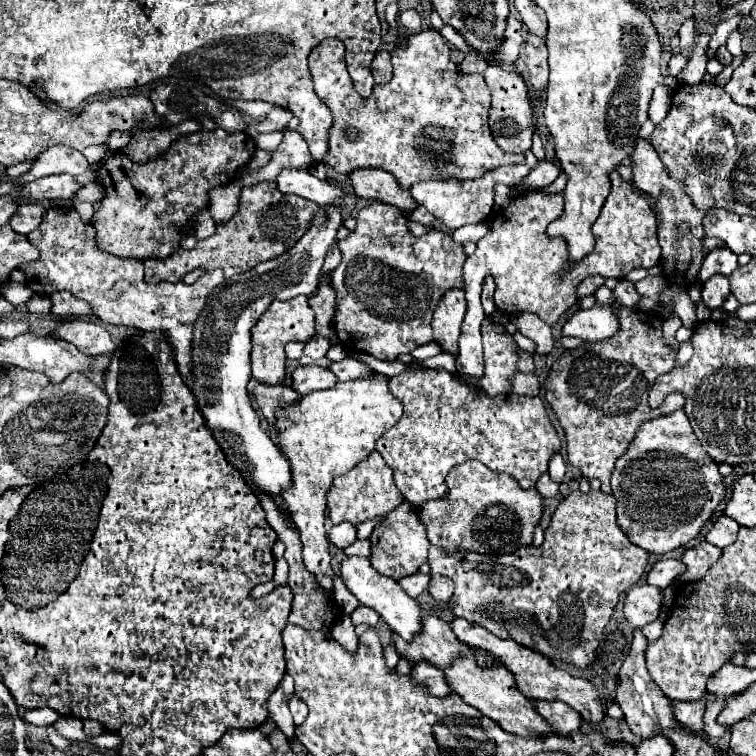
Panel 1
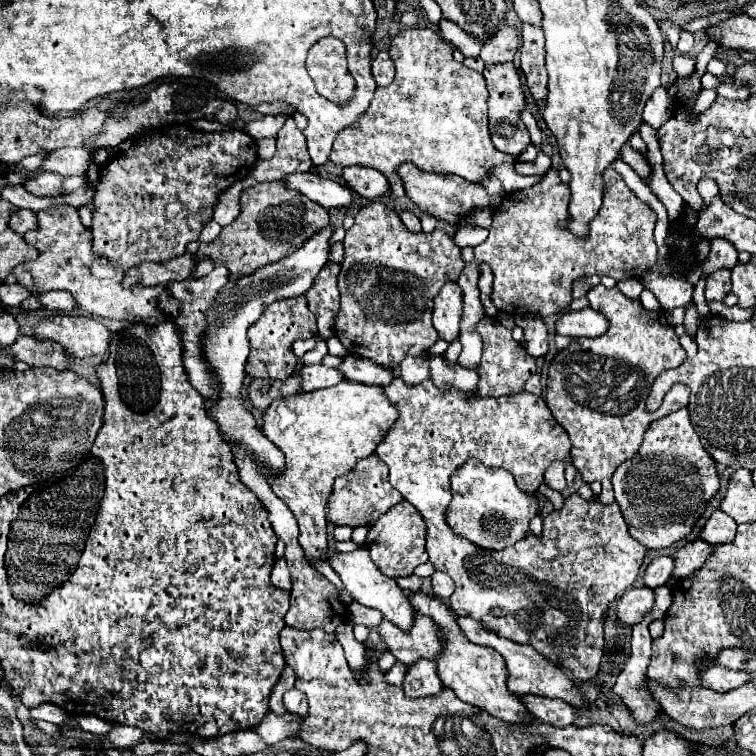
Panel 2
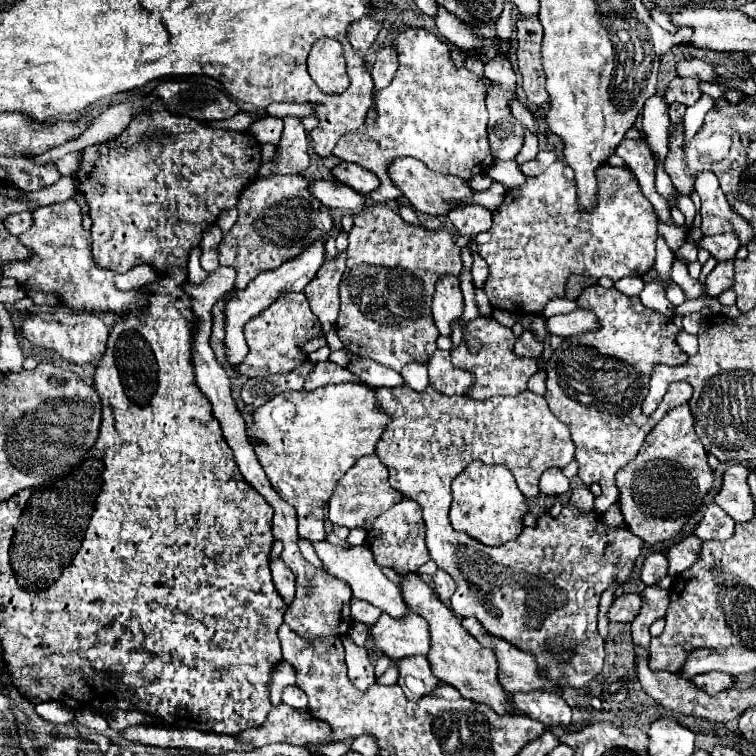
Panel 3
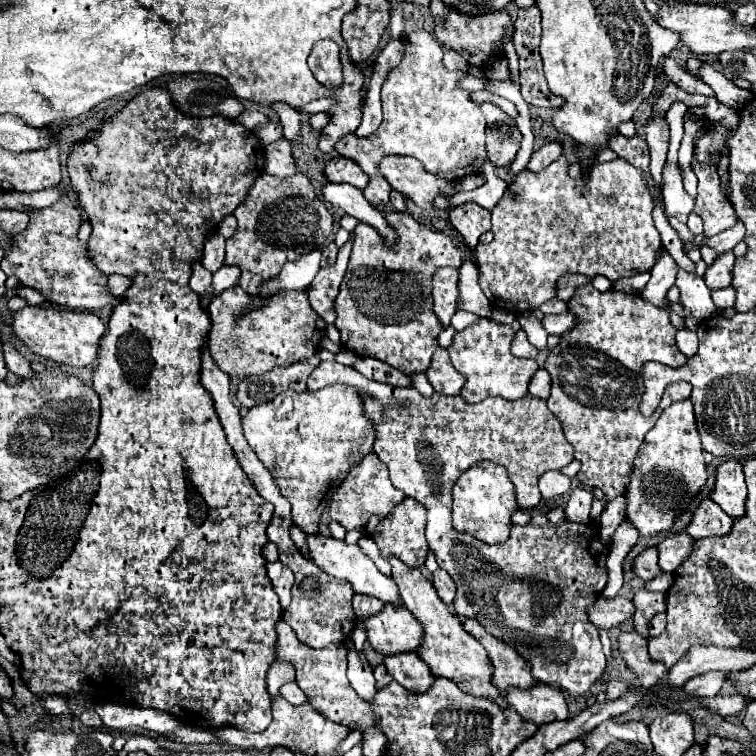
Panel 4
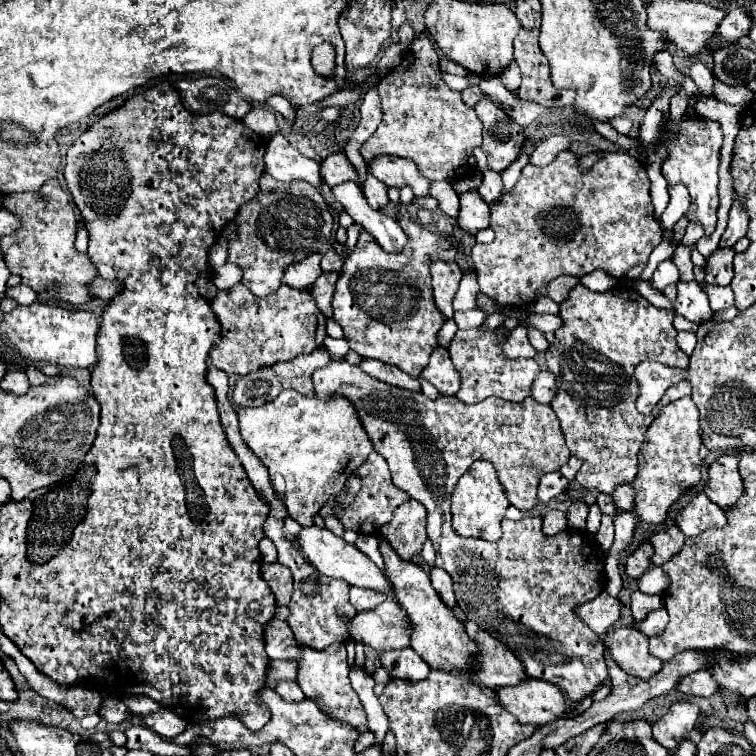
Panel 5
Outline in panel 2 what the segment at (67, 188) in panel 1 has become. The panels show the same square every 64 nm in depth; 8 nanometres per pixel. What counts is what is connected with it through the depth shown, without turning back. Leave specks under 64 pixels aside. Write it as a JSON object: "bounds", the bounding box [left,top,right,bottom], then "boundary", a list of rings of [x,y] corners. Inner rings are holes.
{"bounds":[24,172,62,196],"boundary":[[[38,172],[38,178],[24,182],[26,190],[34,196],[56,196],[60,194],[62,176],[56,172]]]}

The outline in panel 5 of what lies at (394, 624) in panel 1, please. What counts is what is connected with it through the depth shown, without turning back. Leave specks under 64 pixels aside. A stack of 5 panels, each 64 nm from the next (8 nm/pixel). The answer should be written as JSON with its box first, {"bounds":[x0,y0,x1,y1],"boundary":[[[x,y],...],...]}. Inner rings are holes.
{"bounds":[296,526,388,590],"boundary":[[[304,526],[300,530],[300,534],[296,536],[296,542],[300,546],[300,550],[304,552],[304,556],[308,558],[308,562],[322,574],[328,578],[340,578],[346,580],[352,586],[360,586],[360,588],[372,588],[372,590],[386,590],[388,582],[384,580],[382,570],[362,552],[358,550],[354,544],[344,542],[340,536],[332,534],[326,526]]]}

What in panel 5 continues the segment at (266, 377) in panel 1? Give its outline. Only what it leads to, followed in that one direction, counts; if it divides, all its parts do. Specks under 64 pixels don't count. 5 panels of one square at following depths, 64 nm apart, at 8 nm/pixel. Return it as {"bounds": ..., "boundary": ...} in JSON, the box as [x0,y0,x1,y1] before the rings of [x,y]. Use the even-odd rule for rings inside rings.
{"bounds":[212,284,326,374],"boundary":[[[244,284],[230,290],[218,290],[212,300],[212,310],[222,324],[222,342],[212,350],[212,364],[228,374],[248,374],[272,364],[290,361],[298,354],[316,350],[318,334],[326,338],[326,316],[316,306],[314,298],[304,292],[282,284],[278,292],[266,298],[254,296]]]}

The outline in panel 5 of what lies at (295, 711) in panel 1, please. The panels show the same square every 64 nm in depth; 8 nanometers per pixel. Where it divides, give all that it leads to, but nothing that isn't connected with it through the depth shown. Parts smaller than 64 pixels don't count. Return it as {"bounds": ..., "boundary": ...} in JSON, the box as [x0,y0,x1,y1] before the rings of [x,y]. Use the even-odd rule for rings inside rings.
{"bounds":[274,680,304,702],"boundary":[[[280,680],[276,686],[274,686],[274,692],[280,694],[286,702],[298,702],[304,698],[304,692],[300,690],[300,686],[292,680]]]}

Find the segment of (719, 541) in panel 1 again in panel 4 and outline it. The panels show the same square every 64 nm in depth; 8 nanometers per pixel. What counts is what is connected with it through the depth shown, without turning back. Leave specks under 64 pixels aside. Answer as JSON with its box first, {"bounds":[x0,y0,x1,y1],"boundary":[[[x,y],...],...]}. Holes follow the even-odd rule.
{"bounds":[686,498,734,538],"boundary":[[[704,498],[694,510],[692,520],[686,526],[686,532],[692,538],[720,536],[720,534],[726,534],[732,528],[732,524],[734,520],[726,512],[720,512],[720,506],[716,502],[712,502],[710,498]]]}

